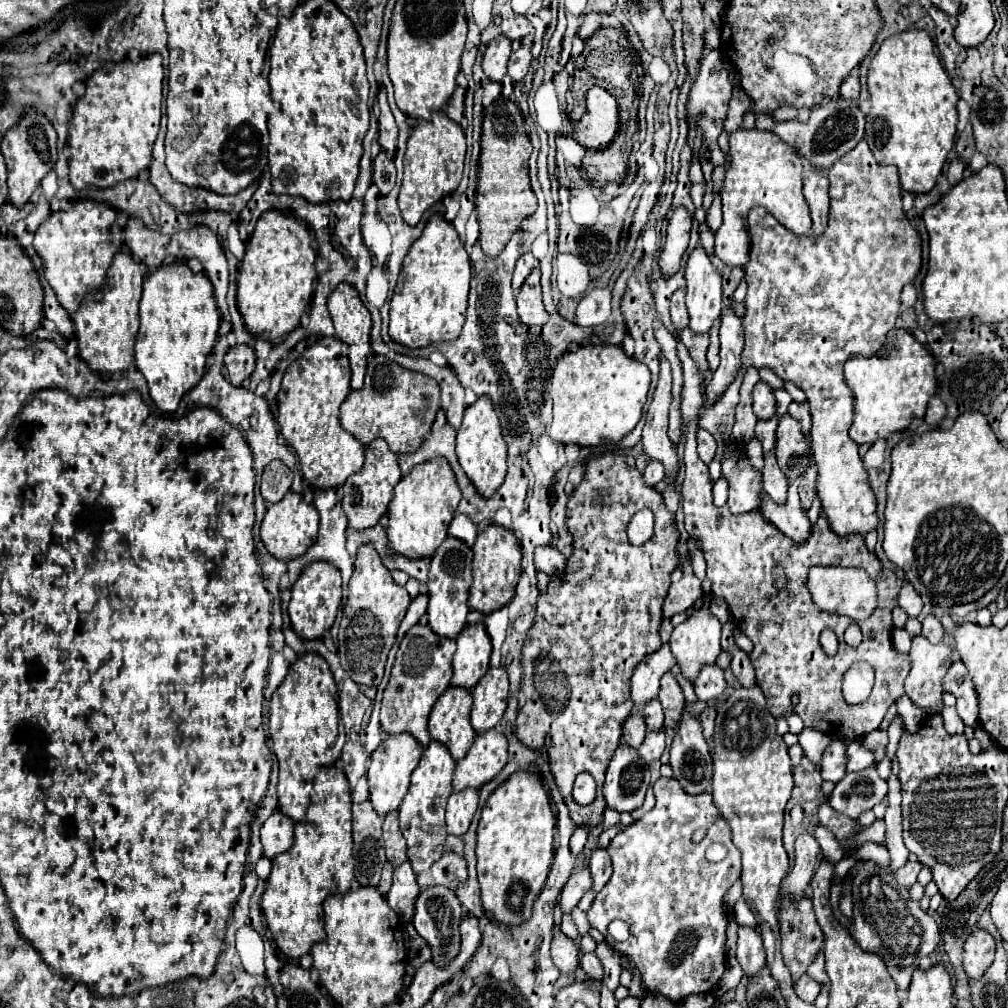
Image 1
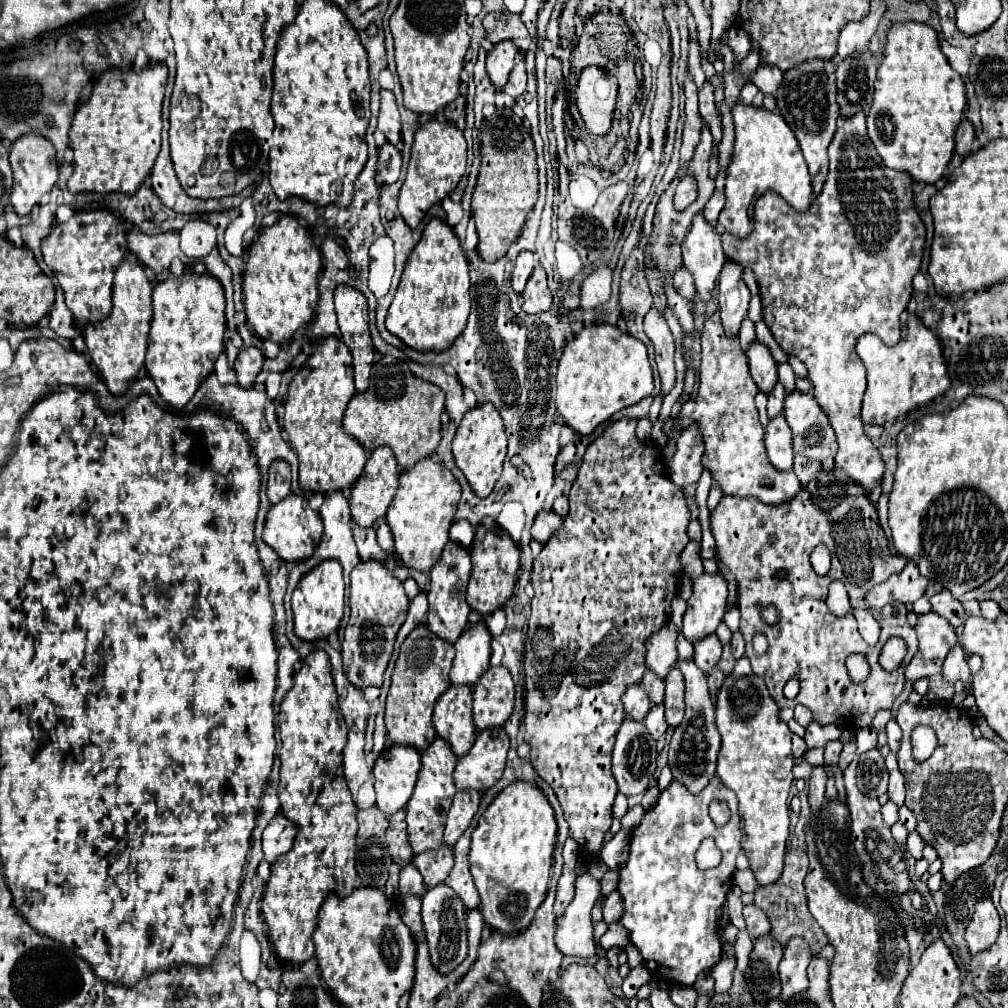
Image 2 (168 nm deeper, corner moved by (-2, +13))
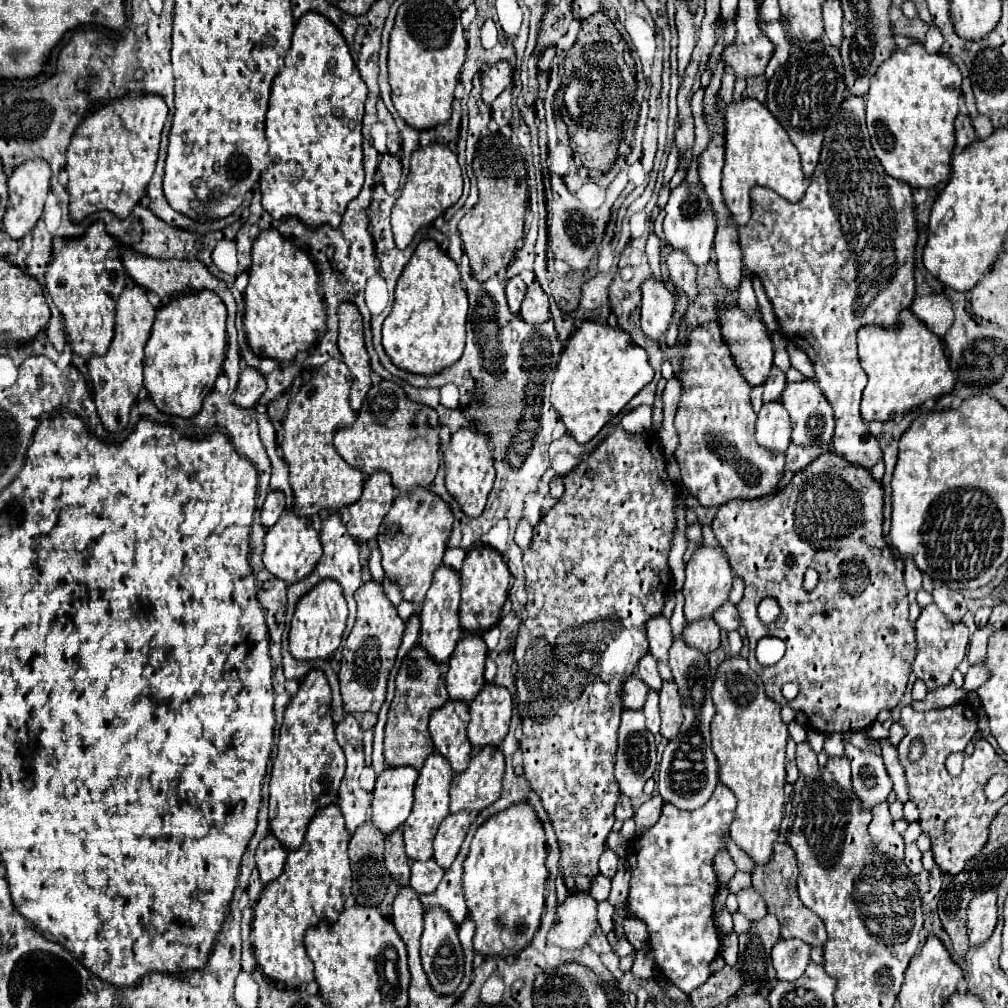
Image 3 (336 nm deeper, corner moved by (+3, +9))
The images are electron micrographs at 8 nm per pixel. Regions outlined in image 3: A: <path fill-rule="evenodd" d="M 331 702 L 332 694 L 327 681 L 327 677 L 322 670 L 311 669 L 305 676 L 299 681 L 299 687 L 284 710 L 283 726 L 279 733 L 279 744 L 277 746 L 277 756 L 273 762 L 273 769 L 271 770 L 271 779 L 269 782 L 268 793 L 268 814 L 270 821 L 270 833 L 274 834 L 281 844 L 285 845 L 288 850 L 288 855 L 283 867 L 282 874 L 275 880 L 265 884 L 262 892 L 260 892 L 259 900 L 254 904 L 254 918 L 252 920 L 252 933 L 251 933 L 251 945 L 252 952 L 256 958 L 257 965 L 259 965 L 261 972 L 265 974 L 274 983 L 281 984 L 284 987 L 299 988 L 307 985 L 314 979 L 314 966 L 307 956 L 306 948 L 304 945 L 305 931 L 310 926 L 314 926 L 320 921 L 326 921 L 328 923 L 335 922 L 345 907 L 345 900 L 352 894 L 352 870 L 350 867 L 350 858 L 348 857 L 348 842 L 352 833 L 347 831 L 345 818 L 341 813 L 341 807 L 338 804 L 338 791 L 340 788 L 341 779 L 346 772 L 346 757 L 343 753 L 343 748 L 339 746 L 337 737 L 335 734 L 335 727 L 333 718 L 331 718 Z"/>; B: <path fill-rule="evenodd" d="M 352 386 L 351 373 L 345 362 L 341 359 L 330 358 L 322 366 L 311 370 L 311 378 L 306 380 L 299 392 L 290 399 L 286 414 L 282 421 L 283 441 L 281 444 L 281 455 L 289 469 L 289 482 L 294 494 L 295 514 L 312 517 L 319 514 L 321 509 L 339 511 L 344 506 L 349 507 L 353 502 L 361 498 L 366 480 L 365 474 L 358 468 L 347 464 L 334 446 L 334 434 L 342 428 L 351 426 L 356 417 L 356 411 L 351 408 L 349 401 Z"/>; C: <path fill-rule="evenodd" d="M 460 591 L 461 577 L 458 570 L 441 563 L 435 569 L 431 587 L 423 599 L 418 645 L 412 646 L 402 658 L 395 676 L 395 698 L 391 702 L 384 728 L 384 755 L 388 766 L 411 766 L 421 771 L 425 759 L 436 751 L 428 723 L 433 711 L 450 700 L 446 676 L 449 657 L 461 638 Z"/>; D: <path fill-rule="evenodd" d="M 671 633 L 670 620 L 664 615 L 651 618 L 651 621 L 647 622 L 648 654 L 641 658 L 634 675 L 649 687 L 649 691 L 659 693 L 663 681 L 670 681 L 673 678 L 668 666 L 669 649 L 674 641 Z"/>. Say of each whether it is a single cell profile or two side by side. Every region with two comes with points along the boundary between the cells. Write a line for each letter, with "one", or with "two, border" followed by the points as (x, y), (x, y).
A: two, border (337, 801), (323, 805), (313, 815), (306, 825), (300, 844), (288, 851)
B: one
C: two, border (418, 645), (435, 660), (447, 663)
D: two, border (648, 653), (655, 660), (658, 673), (663, 680)

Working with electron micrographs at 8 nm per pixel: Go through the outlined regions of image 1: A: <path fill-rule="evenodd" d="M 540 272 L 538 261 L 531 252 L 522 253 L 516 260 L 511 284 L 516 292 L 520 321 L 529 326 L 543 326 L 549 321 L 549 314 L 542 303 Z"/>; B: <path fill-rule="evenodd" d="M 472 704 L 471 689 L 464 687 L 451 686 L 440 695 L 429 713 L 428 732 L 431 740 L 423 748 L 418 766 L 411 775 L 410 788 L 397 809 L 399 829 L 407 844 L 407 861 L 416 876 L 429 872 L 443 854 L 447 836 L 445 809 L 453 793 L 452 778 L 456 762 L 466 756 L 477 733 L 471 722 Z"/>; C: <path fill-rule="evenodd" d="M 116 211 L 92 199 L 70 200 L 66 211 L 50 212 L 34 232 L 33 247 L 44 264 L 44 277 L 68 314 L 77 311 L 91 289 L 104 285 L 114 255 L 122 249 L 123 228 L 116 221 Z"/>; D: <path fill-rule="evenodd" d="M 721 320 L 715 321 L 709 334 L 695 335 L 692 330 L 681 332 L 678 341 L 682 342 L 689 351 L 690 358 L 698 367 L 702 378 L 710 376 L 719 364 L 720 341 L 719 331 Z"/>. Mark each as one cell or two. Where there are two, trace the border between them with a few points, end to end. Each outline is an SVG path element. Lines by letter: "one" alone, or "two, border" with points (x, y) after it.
A: two, border (537, 265), (527, 275), (516, 293)
B: two, border (431, 740), (439, 741), (456, 761)
C: one
D: two, border (709, 334), (706, 358), (710, 372)

